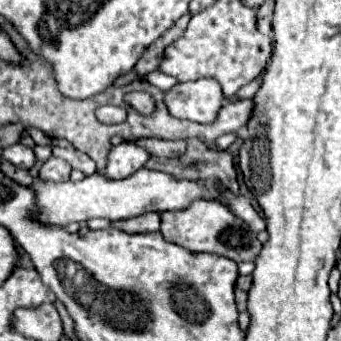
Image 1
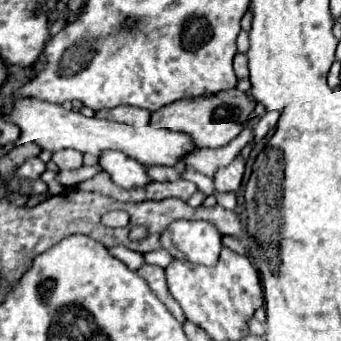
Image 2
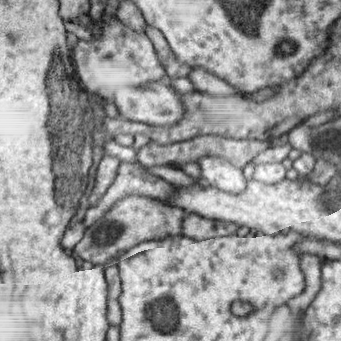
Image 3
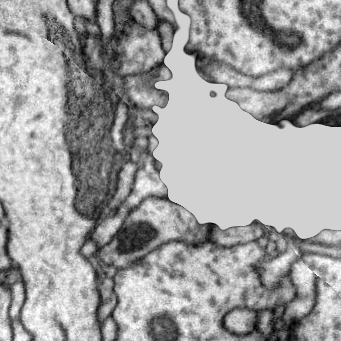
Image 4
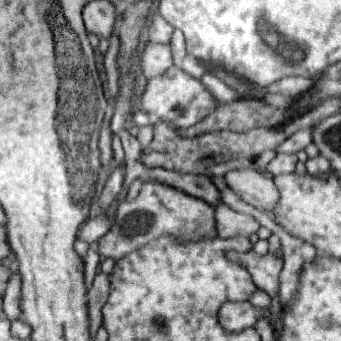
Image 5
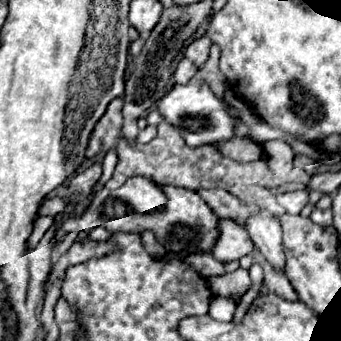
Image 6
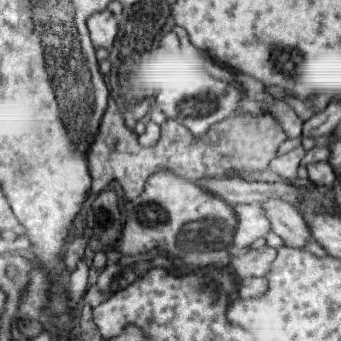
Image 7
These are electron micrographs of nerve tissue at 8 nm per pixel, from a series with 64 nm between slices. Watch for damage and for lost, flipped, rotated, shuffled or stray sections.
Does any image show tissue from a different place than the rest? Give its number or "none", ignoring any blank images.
none

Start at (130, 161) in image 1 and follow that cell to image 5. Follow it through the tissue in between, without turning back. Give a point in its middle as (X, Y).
(257, 191)

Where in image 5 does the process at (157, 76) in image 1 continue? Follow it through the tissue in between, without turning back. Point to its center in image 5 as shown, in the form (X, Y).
(221, 92)

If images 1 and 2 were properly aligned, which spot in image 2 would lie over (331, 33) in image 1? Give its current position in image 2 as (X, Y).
(329, 319)

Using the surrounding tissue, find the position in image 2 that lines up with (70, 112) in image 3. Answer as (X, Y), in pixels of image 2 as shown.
(262, 237)

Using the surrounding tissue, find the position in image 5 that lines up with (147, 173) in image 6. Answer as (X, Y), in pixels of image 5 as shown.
(161, 173)

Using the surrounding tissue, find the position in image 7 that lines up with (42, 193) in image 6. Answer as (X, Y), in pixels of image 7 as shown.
(71, 229)

